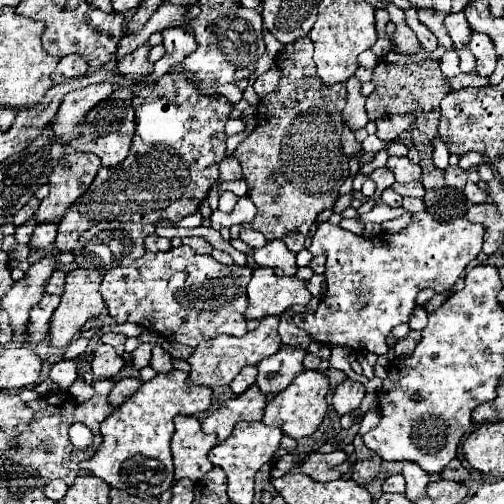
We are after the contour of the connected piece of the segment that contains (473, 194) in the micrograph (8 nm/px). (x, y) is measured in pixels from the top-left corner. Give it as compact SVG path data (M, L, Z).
M468 182L468 184L466 184L464 194L466 194L466 198L468 198L472 204L482 204L482 202L486 202L486 200L488 200L486 192L484 192L480 186L472 184L472 182Z

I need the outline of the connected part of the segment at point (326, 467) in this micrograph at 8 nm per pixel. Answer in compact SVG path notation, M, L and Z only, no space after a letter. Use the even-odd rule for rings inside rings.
M336 450L332 454L310 454L302 462L302 472L318 482L330 482L342 478L342 474L336 470L336 466L344 464L348 456L342 450Z

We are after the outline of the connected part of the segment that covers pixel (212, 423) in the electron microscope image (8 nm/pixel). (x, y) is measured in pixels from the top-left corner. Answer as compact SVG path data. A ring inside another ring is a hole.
M250 386L244 394L222 402L222 406L202 422L202 430L206 434L216 434L220 442L226 440L236 422L262 420L266 406L264 398L266 396L256 386Z

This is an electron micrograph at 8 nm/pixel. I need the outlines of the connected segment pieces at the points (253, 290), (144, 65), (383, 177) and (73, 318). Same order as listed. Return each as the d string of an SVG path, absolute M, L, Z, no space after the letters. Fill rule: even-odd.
M254 268L248 284L248 310L246 320L260 320L266 316L278 316L294 304L306 306L312 294L304 280L296 276L278 276L272 268Z
M144 44L144 46L136 48L132 54L126 54L124 58L120 58L116 62L116 72L124 74L130 80L138 80L144 74L150 74L152 62L148 60L148 50L150 50L150 46Z
M378 168L378 170L374 170L372 174L370 174L370 178L374 180L376 185L376 190L373 195L375 201L377 201L384 188L390 188L392 184L394 184L394 174L388 170L388 168Z
M78 268L78 270L68 272L66 290L60 296L60 304L54 310L54 316L52 316L50 328L48 328L48 336L46 336L50 346L64 348L66 344L70 344L74 334L80 332L80 328L84 326L84 322L88 322L88 318L92 318L94 314L100 314L106 308L106 304L102 300L102 294L100 294L100 282L102 282L102 274L98 270Z

